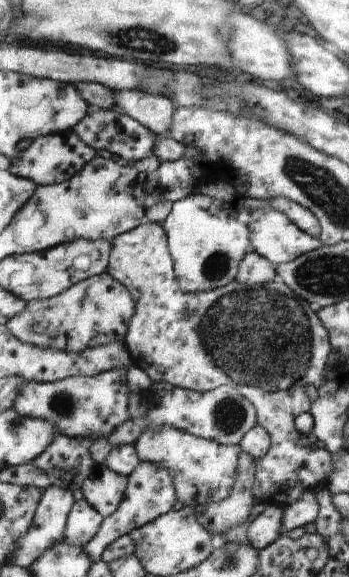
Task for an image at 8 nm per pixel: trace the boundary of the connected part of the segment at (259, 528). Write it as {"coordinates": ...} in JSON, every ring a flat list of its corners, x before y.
{"coordinates":[[267,504,262,513,259,513,247,531,248,543,257,550,265,550,272,546,283,533,284,511,275,504]]}

